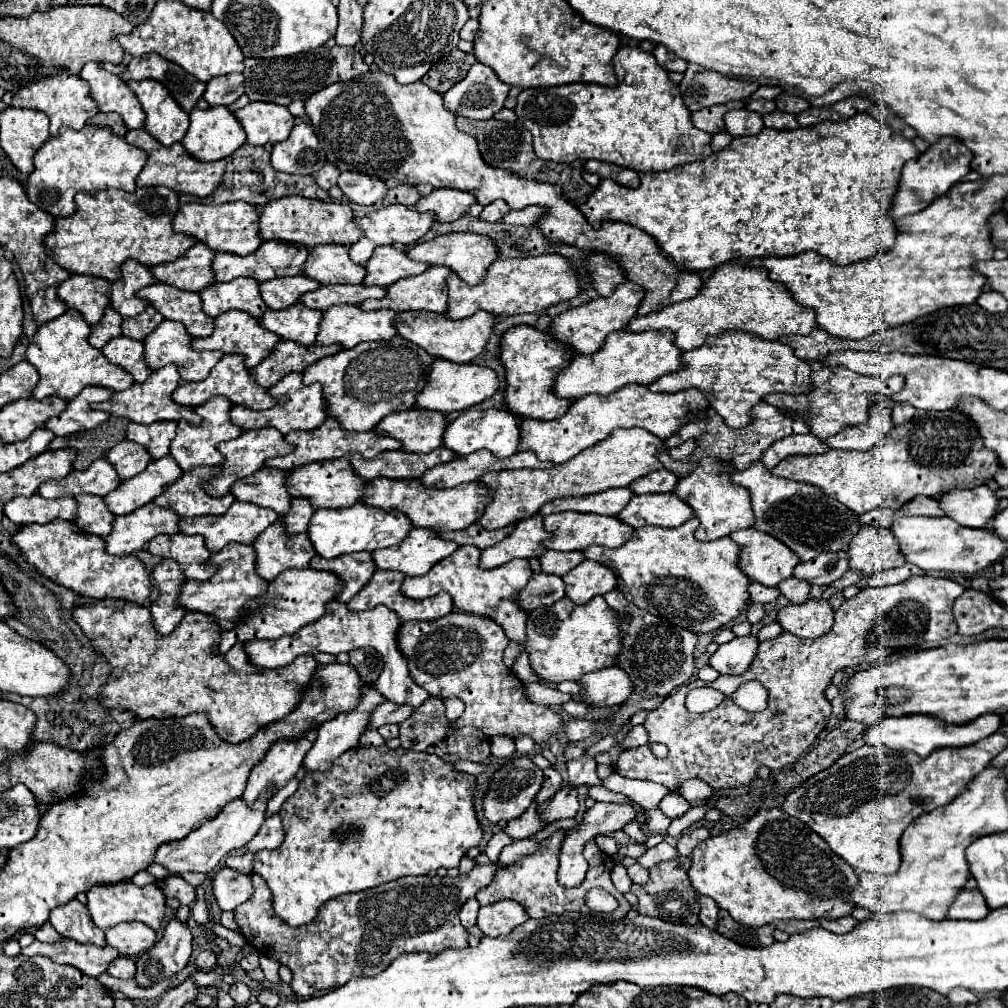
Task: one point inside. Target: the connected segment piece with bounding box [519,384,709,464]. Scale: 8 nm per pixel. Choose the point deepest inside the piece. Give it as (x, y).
(589, 420)

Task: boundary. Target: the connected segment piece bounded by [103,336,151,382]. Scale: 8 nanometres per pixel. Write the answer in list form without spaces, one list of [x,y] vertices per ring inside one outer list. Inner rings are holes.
[[[119,336],[113,338],[105,348],[103,354],[109,358],[109,362],[123,366],[127,372],[133,374],[135,382],[145,382],[151,374],[151,368],[145,362],[145,348],[143,342]]]

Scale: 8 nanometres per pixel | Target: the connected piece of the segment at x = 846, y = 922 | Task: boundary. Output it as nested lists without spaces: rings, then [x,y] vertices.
[[[843,916],[843,918],[837,918],[837,920],[819,920],[819,924],[829,930],[829,932],[835,932],[835,934],[847,934],[851,932],[859,920],[855,920],[853,916]]]

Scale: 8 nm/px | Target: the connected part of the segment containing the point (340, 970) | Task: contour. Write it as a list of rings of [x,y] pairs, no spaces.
[[[527,838],[527,840],[517,840],[509,846],[503,848],[501,856],[497,862],[491,862],[487,866],[475,866],[469,874],[459,874],[455,878],[451,876],[405,876],[405,878],[397,878],[389,884],[381,884],[377,888],[369,888],[365,892],[351,892],[351,894],[343,894],[339,898],[333,898],[329,902],[325,902],[317,914],[317,918],[311,924],[305,924],[301,928],[291,928],[287,926],[275,912],[271,906],[271,890],[265,884],[265,880],[259,874],[251,874],[251,882],[253,882],[253,898],[249,898],[249,902],[237,906],[235,910],[235,922],[239,926],[239,932],[247,938],[247,944],[251,944],[259,954],[263,956],[271,956],[275,960],[279,960],[281,964],[285,964],[287,968],[291,968],[293,972],[293,980],[291,980],[291,990],[293,994],[297,994],[299,998],[313,998],[313,996],[321,996],[327,994],[333,988],[339,988],[343,984],[347,984],[351,978],[355,976],[377,976],[381,974],[395,958],[399,958],[401,954],[411,954],[411,952],[441,952],[445,948],[467,948],[467,938],[469,932],[461,926],[457,914],[461,912],[461,906],[475,898],[475,894],[489,886],[491,880],[495,878],[499,868],[511,866],[513,862],[541,850],[541,842]]]

